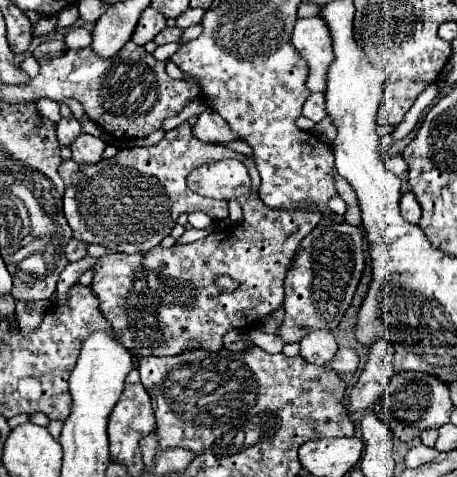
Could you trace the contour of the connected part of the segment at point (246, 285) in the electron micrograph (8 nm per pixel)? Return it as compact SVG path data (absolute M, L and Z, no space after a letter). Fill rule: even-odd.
M221 160L221 162L215 162L215 164L207 164L207 166L195 168L195 170L187 176L187 186L189 186L193 192L204 197L219 200L237 200L239 206L243 208L243 214L245 214L243 224L237 226L237 228L213 232L213 234L209 234L209 236L205 236L205 238L201 238L201 240L197 240L197 242L193 242L193 244L183 244L183 246L181 246L181 244L175 244L175 246L171 246L171 248L161 248L161 246L157 246L157 248L147 250L147 252L137 252L137 254L129 254L129 256L127 256L127 254L103 256L103 258L99 258L99 264L95 264L95 268L93 268L93 270L95 270L95 278L93 278L91 288L93 288L93 292L95 292L95 294L99 296L99 300L101 300L101 312L103 312L103 316L111 322L113 332L115 332L115 338L119 336L117 340L119 340L131 354L135 354L135 356L175 356L175 354L185 352L185 346L187 346L189 342L201 342L203 348L207 348L207 350L221 350L221 338L223 338L225 332L229 332L229 330L233 330L233 328L249 328L249 326L253 328L253 324L259 324L259 320L261 320L263 316L267 316L269 312L281 308L281 304L283 304L283 280L285 280L285 274L287 274L287 270L289 270L289 264L291 264L291 260L293 260L293 256L295 256L295 250L297 250L299 242L303 240L303 236L307 236L307 234L323 220L323 214L317 212L317 210L301 210L301 208L297 208L297 210L287 210L287 208L269 208L269 206L265 206L263 200L259 198L259 194L251 190L251 180L249 180L247 168L245 168L239 160ZM219 274L227 274L227 276L231 276L233 280L237 280L237 282L239 282L239 288L233 290L233 292L221 290L221 288L215 284L215 276L219 276Z

